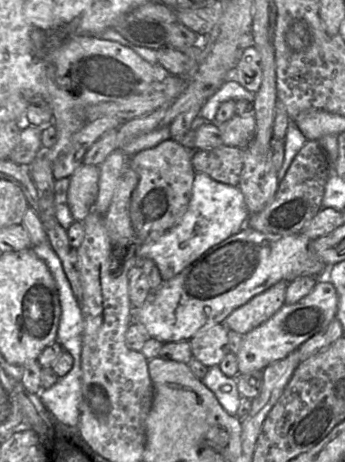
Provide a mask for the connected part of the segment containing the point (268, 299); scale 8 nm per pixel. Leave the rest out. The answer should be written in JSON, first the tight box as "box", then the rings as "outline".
{"box":[224,280,288,335],"outline":[[[285,280],[279,281],[264,292],[254,296],[244,305],[236,308],[224,321],[224,325],[228,330],[245,335],[252,331],[262,323],[270,319],[284,304],[285,293],[288,286]]]}

